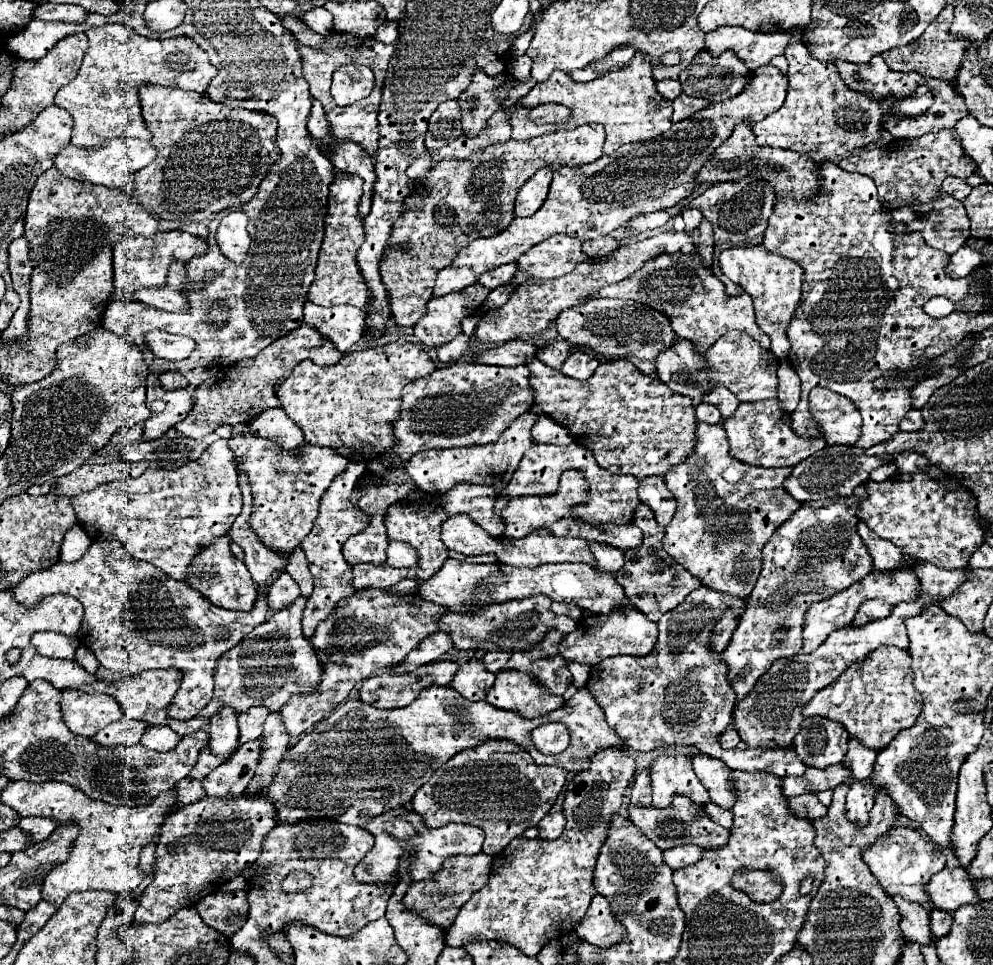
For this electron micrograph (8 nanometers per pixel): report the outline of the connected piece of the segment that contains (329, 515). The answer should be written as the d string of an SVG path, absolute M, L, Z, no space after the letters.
M351 460L347 464L345 472L339 474L335 478L335 482L331 482L327 492L319 500L319 516L315 518L315 524L313 524L309 536L303 538L303 542L301 542L301 548L305 550L307 560L309 560L309 570L315 580L315 590L307 598L307 606L305 606L303 618L301 618L305 636L314 634L315 624L319 624L319 620L325 620L329 616L329 612L333 612L333 608L339 600L355 594L355 588L351 586L351 566L345 562L345 558L341 554L341 546L349 536L361 532L371 522L371 516L367 512L363 512L361 508L357 508L349 502L353 486L359 480L359 476L365 472L365 468L367 468L365 462Z

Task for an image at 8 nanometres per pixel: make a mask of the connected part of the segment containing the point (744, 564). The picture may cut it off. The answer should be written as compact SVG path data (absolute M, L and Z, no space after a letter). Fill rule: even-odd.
M697 422L695 448L687 456L687 462L669 468L669 472L665 474L667 488L677 498L677 512L673 520L667 524L665 536L663 536L665 552L673 556L695 578L699 578L703 586L709 586L717 592L729 592L729 594L747 598L761 572L761 548L771 538L771 534L785 520L789 520L795 514L795 510L799 510L801 506L801 502L795 500L783 488L787 474L791 474L791 468L771 470L771 468L759 468L759 466L751 466L735 460L729 454L729 444L727 444L723 426Z

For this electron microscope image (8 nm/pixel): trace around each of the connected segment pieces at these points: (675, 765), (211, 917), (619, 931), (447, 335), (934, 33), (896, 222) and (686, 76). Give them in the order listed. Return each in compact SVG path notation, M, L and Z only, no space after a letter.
M683 754L659 756L651 764L651 786L653 786L653 806L667 808L677 794L691 798L695 804L709 804L707 790L693 772L691 760Z
M247 890L237 892L215 892L211 896L205 896L197 904L199 916L203 922L217 932L231 938L237 930L243 928L247 916L249 916L249 904L247 904Z
M595 896L589 904L589 910L581 922L577 922L575 932L581 940L587 940L595 946L609 948L611 944L617 944L617 940L623 940L623 928L611 914L611 906L605 896Z
M475 282L469 288L431 298L427 302L427 314L415 324L415 336L429 348L451 342L461 332L461 320L473 314L489 296L483 284Z
M945 6L941 14L927 26L923 36L919 36L919 40L905 44L903 48L891 48L891 52L885 52L887 66L897 72L919 72L921 76L953 82L955 72L959 70L959 64L963 60L963 52L967 50L967 42L959 40L949 32L951 22L953 22L953 8Z
M943 192L943 196L939 200L921 204L921 206L907 206L901 210L893 210L889 212L893 218L893 226L897 234L909 234L909 232L921 232L925 242L935 248L935 250L943 250L947 254L957 252L965 240L971 236L969 232L969 218L965 214L965 208L959 200L955 200L953 196L949 196L947 192Z
M703 50L679 74L679 82L685 94L711 102L729 100L745 88L747 80L751 80L751 72L733 52L725 52L723 56L713 58Z

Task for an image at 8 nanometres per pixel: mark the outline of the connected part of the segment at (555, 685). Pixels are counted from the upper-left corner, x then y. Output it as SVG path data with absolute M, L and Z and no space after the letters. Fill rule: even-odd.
M547 632L543 644L531 648L531 652L515 652L503 670L519 670L527 672L533 680L537 680L551 694L563 694L567 686L573 682L573 676L567 668L567 662L559 656L559 640L563 634Z

